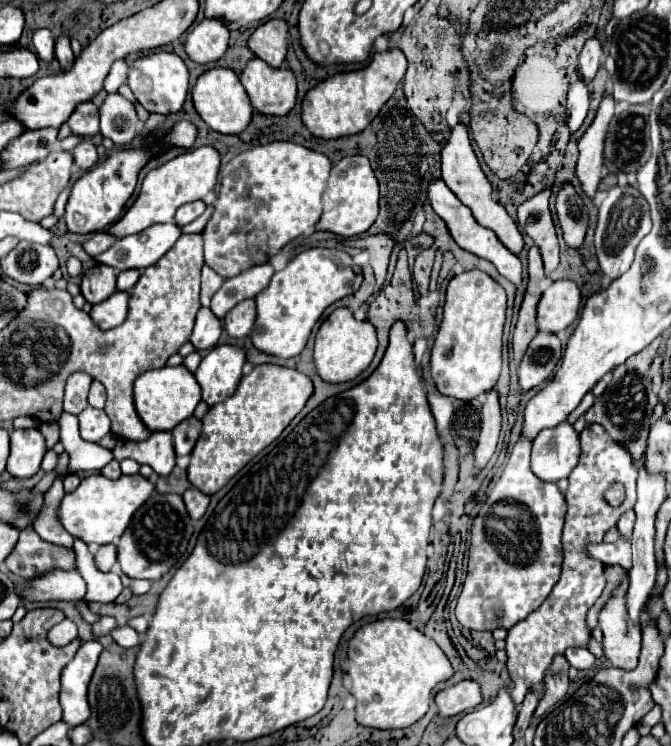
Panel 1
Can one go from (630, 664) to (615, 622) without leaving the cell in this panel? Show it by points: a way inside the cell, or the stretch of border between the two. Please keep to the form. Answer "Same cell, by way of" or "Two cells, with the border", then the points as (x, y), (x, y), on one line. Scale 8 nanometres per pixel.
Same cell, by way of (621, 644)

